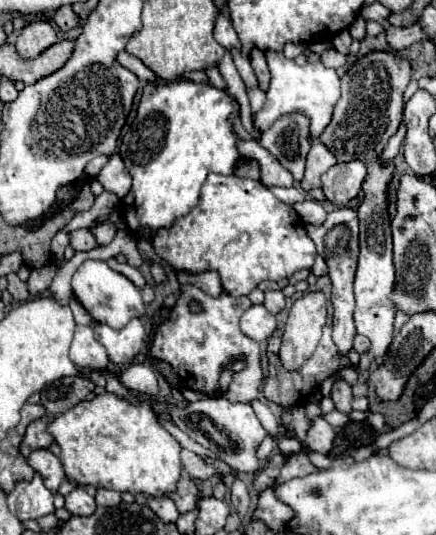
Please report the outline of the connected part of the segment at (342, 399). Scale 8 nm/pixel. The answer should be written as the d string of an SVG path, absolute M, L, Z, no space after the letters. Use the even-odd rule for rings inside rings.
M337 381L337 383L333 385L331 399L333 399L337 411L341 411L341 413L349 413L349 411L351 411L353 393L351 393L351 387L349 387L345 381Z

